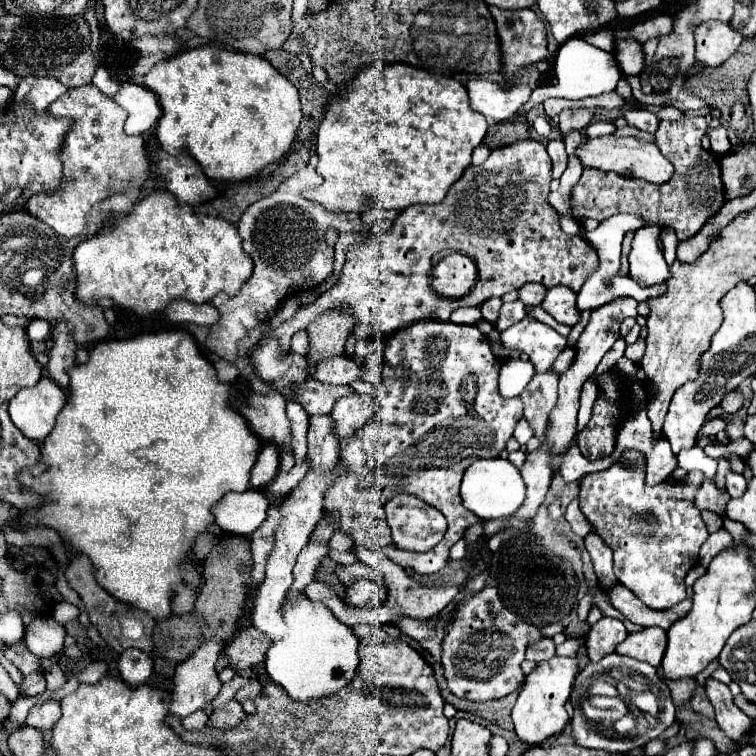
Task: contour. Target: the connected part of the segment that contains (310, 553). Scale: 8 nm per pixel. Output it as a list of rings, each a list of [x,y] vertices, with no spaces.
[[[309,542],[299,558],[297,558],[297,564],[293,568],[293,584],[289,588],[289,594],[287,594],[287,604],[293,604],[297,600],[299,594],[305,592],[305,588],[313,582],[313,574],[321,562],[323,556],[329,554],[329,546],[327,544],[321,544],[321,542]]]

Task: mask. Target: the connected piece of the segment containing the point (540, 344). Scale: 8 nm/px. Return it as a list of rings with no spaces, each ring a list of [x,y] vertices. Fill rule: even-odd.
[[[529,316],[505,330],[501,334],[501,342],[515,342],[515,348],[519,352],[529,354],[535,372],[547,372],[567,344],[567,340],[553,328]]]

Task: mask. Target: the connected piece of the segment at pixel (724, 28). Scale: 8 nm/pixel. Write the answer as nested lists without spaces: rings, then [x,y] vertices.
[[[705,22],[695,30],[695,40],[695,62],[703,68],[717,68],[737,50],[743,36],[735,34],[725,22]]]

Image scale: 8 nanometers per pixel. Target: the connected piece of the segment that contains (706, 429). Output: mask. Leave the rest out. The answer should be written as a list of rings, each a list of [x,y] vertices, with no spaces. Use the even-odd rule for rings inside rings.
[[[713,418],[713,420],[707,420],[705,422],[705,426],[701,428],[701,436],[715,438],[721,430],[725,430],[725,420],[723,418]]]

